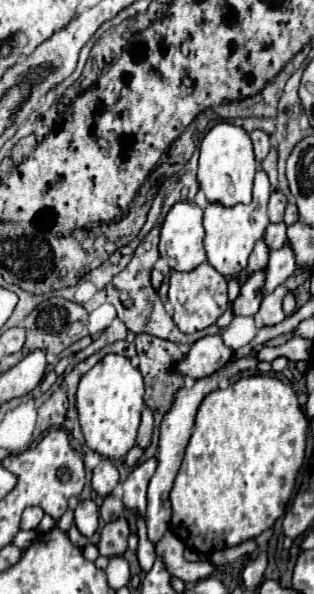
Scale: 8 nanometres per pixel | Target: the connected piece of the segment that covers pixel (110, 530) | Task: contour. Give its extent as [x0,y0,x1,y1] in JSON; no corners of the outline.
[98,516,128,556]

